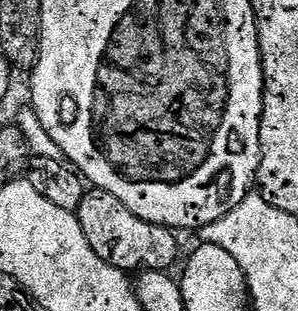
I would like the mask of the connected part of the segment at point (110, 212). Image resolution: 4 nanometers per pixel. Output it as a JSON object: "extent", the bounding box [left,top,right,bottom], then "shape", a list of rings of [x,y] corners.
{"extent":[77,187,178,274],"shape":[[[91,187],[84,194],[84,202],[80,202],[77,213],[80,230],[84,230],[84,238],[88,238],[88,246],[96,250],[96,258],[104,258],[108,266],[119,268],[123,274],[139,272],[170,272],[178,260],[178,240],[175,229],[156,226],[152,222],[144,222],[144,218],[136,218],[120,198],[115,198],[104,190]]]}

